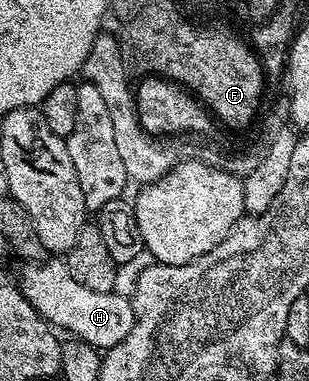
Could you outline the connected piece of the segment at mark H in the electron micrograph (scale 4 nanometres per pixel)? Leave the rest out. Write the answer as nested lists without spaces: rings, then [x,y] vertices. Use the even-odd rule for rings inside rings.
[[[60,258],[28,262],[23,267],[18,275],[18,287],[49,325],[57,329],[65,328],[75,339],[85,340],[90,346],[101,350],[118,346],[130,334],[136,321],[136,311],[127,295],[119,296],[116,290],[99,292],[78,286],[78,282],[70,278],[67,263]]]

